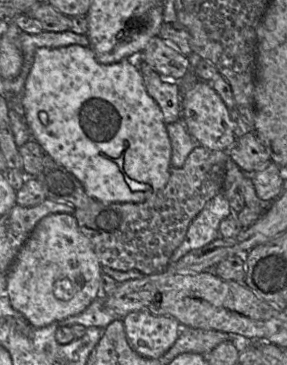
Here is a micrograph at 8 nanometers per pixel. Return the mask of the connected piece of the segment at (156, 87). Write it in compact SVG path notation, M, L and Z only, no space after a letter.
M138 60L147 93L159 105L166 124L181 120L181 93L178 82L161 77L146 63Z

